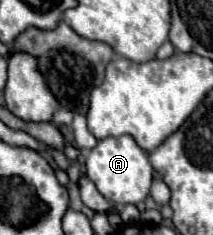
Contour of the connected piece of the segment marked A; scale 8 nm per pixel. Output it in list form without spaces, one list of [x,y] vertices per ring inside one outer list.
[[[131,135],[101,139],[89,151],[85,167],[87,167],[85,169],[87,177],[93,179],[99,193],[117,205],[127,205],[127,203],[135,205],[149,195],[151,179],[153,179],[153,167],[147,159],[147,153],[135,143],[135,139]]]

